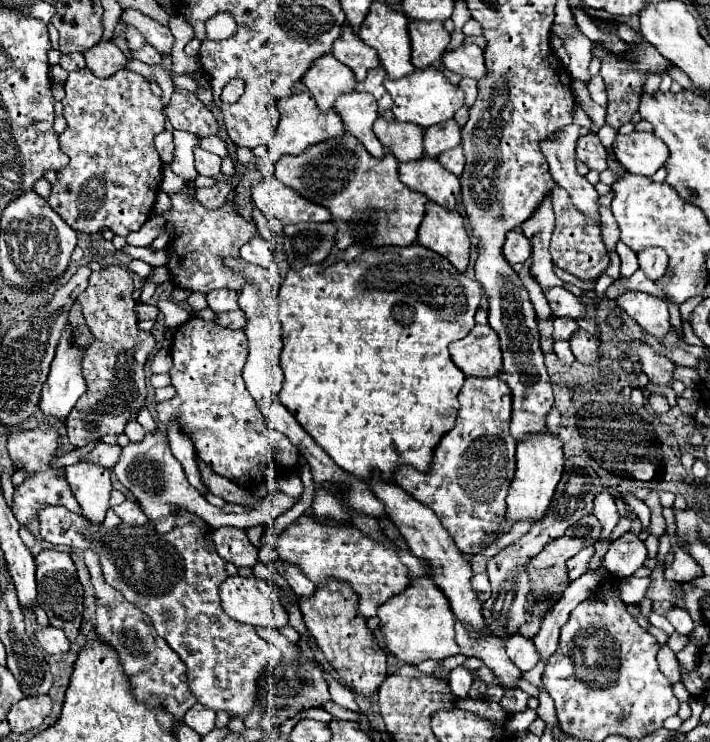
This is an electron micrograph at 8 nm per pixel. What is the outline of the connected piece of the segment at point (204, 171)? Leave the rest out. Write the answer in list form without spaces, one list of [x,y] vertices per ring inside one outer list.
[[[201,146],[195,148],[195,168],[201,176],[217,178],[221,174],[221,158],[203,150]]]

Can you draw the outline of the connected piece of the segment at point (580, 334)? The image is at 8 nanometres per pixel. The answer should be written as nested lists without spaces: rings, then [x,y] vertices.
[[[577,330],[569,342],[571,342],[571,350],[573,350],[577,362],[595,364],[601,360],[599,342],[591,334],[587,334],[585,330]]]

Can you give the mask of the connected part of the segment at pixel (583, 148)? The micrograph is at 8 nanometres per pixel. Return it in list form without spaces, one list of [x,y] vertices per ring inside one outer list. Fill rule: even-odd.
[[[583,134],[577,140],[577,158],[589,166],[589,170],[607,170],[607,152],[595,134]]]

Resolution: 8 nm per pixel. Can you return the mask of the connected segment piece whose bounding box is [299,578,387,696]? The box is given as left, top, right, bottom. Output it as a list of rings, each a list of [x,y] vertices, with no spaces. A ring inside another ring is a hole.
[[[331,578],[327,585],[317,588],[313,596],[301,596],[299,610],[315,644],[333,666],[333,678],[345,688],[363,696],[373,696],[379,690],[379,684],[387,678],[387,658],[373,632],[367,628],[367,618],[359,612],[359,598],[351,587]]]

